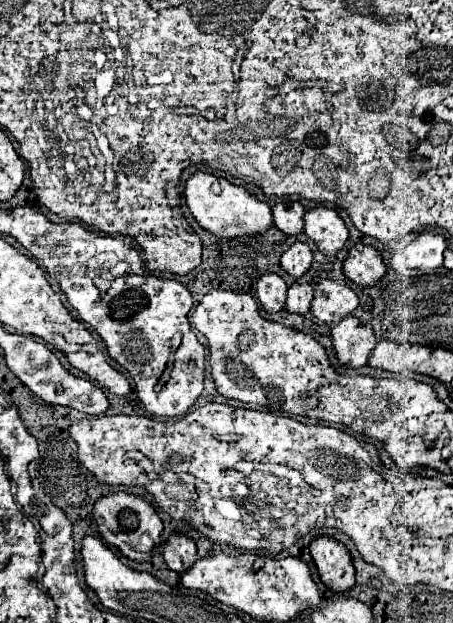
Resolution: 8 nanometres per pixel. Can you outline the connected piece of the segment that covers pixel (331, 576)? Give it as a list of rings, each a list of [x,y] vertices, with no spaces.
[[[318,536],[310,542],[310,554],[318,568],[320,580],[332,588],[332,592],[344,592],[354,586],[352,556],[342,542],[330,536]]]

